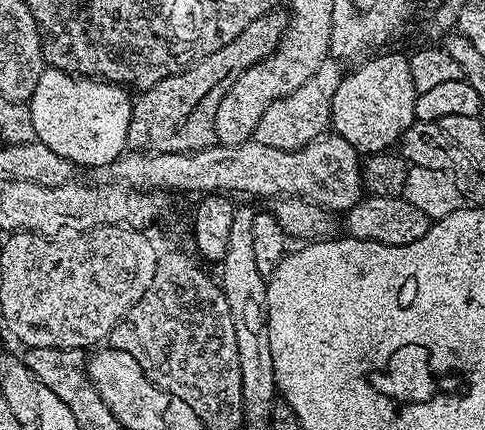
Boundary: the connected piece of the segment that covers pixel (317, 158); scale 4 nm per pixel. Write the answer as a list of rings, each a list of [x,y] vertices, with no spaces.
[[[333,132],[323,134],[299,150],[270,148],[268,144],[251,140],[231,146],[215,144],[188,154],[126,152],[113,163],[113,170],[119,183],[148,192],[196,190],[197,195],[205,196],[235,190],[238,194],[259,194],[270,200],[293,196],[307,198],[331,212],[348,211],[364,197],[364,162],[360,152],[348,139]]]

